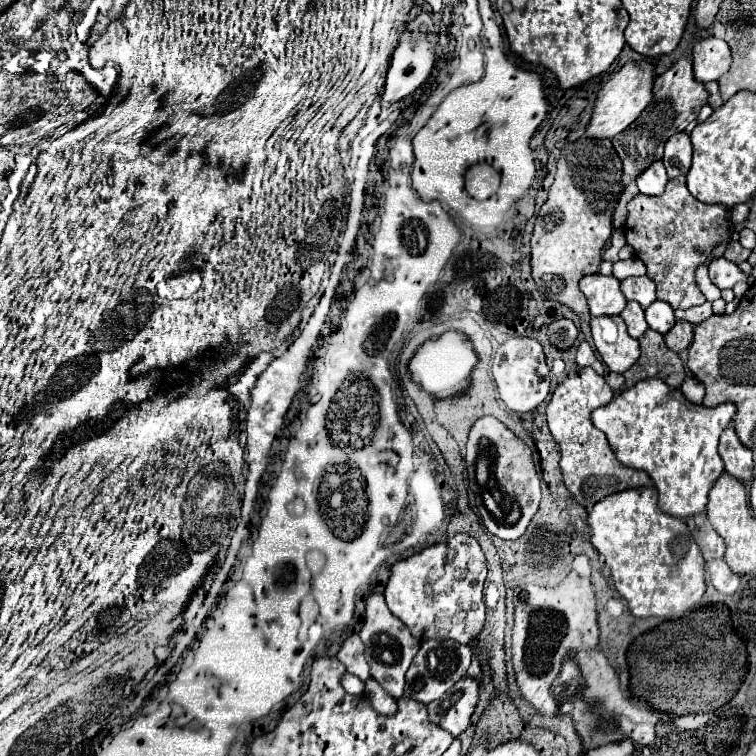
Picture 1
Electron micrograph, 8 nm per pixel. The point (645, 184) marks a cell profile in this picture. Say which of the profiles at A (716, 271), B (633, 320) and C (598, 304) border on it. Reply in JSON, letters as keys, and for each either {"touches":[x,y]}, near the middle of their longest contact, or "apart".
{"A":"apart","B":"apart","C":"apart"}

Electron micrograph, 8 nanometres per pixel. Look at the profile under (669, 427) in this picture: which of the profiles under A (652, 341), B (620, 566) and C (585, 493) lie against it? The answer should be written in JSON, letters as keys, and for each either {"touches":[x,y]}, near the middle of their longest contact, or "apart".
{"A":{"touches":[656,378]},"B":{"touches":[663,510]},"C":{"touches":[610,445]}}

